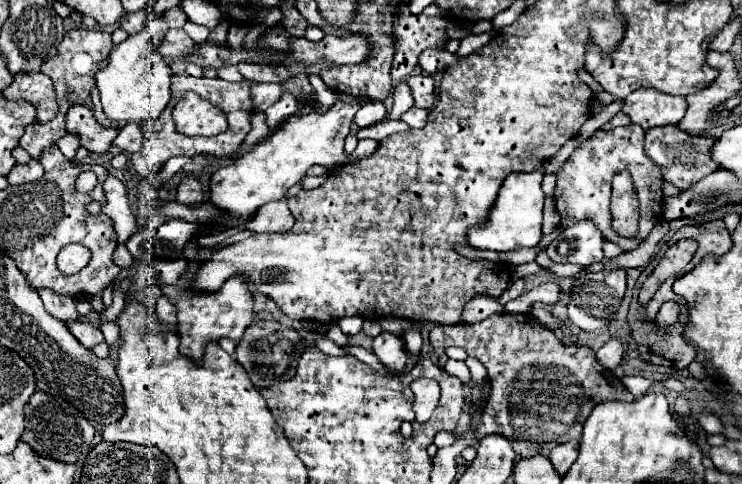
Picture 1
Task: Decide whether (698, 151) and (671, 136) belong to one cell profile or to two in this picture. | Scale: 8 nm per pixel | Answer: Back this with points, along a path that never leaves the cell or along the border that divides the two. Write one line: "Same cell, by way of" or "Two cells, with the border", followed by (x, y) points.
Same cell, by way of (684, 148)

